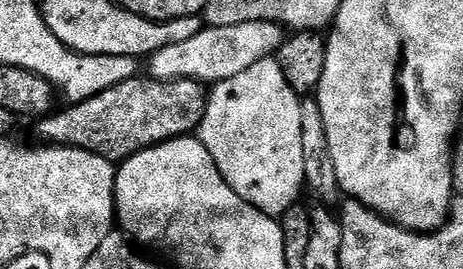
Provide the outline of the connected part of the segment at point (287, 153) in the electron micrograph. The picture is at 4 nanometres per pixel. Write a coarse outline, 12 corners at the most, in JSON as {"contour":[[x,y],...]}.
{"contour":[[278,58],[214,84],[197,138],[281,217],[305,191],[301,96]]}

